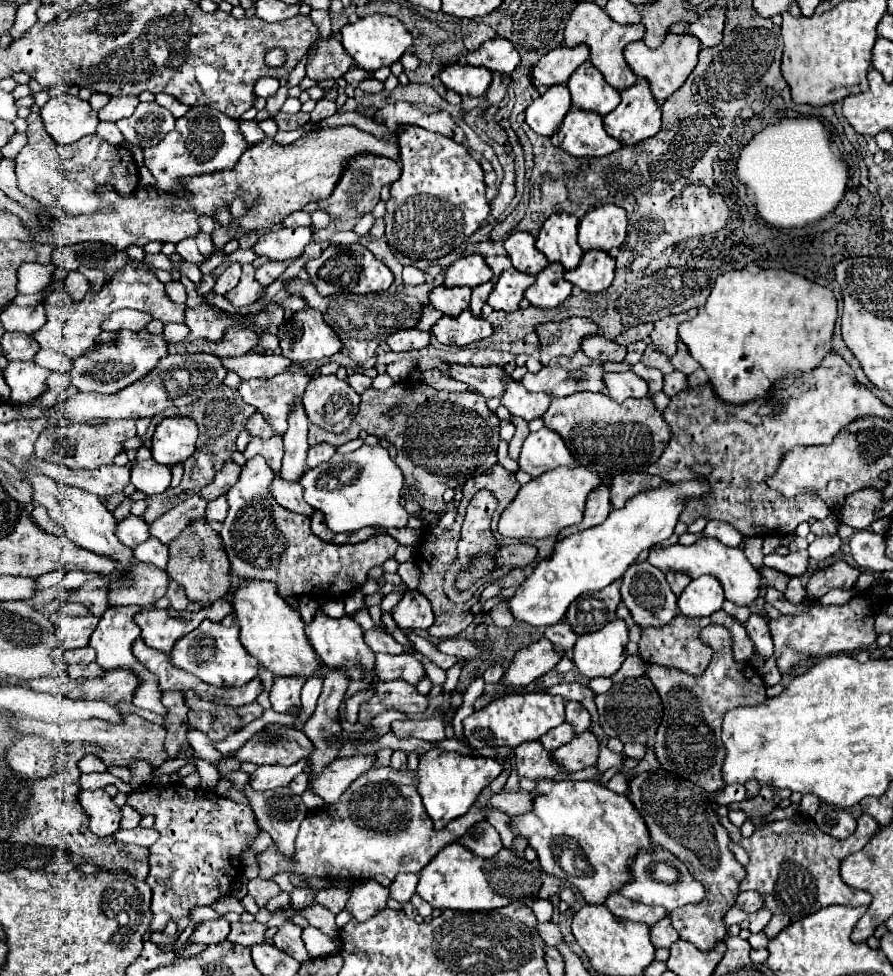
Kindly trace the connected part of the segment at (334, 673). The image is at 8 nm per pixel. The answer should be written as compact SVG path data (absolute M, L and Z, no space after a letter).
M328 669L328 673L324 675L324 687L318 697L318 705L304 725L306 737L316 747L310 757L312 775L320 773L328 763L336 759L336 751L340 747L338 735L342 733L338 707L348 689L348 681L350 677L346 677L346 669Z

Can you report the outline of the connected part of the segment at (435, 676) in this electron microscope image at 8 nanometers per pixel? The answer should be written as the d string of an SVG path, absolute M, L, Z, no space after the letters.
M408 648L405 649L405 653L415 656L422 663L422 665L424 665L424 669L426 669L426 673L428 673L428 677L430 677L432 684L443 685L445 683L446 671L434 665L434 663L421 653L413 652Z

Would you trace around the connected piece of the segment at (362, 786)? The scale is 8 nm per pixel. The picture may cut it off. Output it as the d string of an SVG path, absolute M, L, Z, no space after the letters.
M380 767L380 769L370 769L362 773L362 777L358 777L358 781L354 781L350 789L346 789L346 793L342 793L338 803L322 807L316 813L310 813L302 821L298 837L296 837L296 853L292 859L282 857L282 853L278 853L278 847L274 847L274 843L266 851L256 855L260 865L260 877L272 879L276 873L290 873L292 877L300 881L302 877L362 881L362 879L372 879L378 873L386 875L388 879L394 879L398 873L418 873L440 849L444 849L448 843L454 843L458 837L462 837L466 829L470 829L474 823L486 819L486 809L480 811L472 807L470 813L450 821L446 829L436 831L432 827L432 821L426 809L422 807L422 799L418 791L412 791L412 787L418 785L418 779L412 779L412 777L416 777L416 771L396 771L392 767Z

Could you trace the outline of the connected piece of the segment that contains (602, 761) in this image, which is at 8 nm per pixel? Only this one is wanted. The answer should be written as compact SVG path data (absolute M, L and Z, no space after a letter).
M600 741L600 757L598 757L598 769L600 769L600 774L595 781L599 781L601 779L606 769L616 767L616 765L622 765L622 759L624 759L624 755L610 751L610 749L608 749L606 745L602 745L602 741Z

